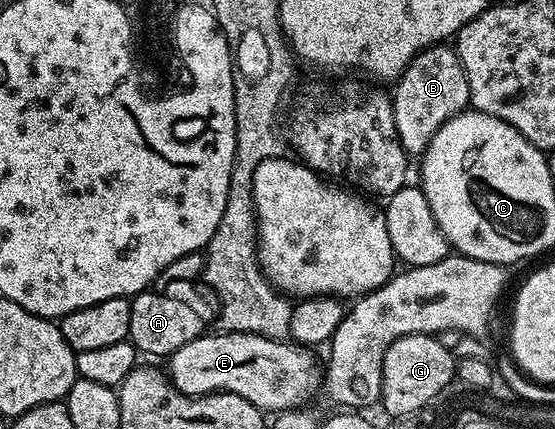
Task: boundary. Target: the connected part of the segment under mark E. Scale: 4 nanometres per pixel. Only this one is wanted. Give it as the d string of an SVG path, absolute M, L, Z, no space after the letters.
M205 332L199 338L190 340L190 344L182 344L167 359L166 373L173 386L184 394L199 396L213 392L237 394L250 404L254 404L260 411L279 412L281 410L295 410L303 407L304 402L312 394L312 389L318 386L318 366L311 349L288 340L277 340L258 336L257 334L243 334L242 332Z

